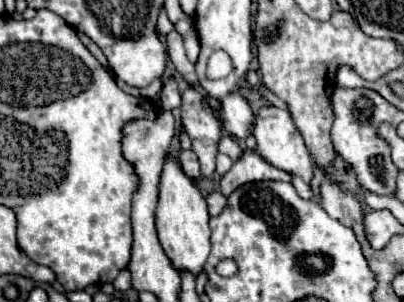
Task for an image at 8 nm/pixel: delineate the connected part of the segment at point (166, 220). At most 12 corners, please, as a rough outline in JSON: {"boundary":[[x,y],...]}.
{"boundary":[[164,157],[156,229],[176,269],[194,275],[210,253],[200,189]]}

